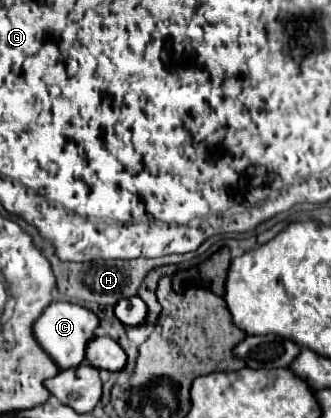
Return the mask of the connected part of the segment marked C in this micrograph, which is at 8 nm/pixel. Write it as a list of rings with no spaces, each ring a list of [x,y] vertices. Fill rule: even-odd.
[[[55,302],[35,322],[33,332],[35,338],[39,338],[39,342],[43,344],[43,350],[47,350],[49,356],[61,366],[61,370],[65,370],[65,368],[75,368],[85,360],[87,344],[97,336],[95,334],[97,326],[99,326],[99,318],[91,310],[71,302]]]

